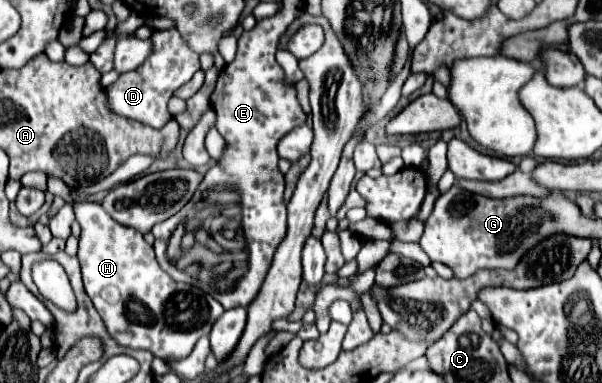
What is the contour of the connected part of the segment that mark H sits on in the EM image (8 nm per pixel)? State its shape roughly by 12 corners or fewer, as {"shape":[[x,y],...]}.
{"shape":[[74,205],[84,289],[112,339],[186,359],[224,307],[142,233]]}

